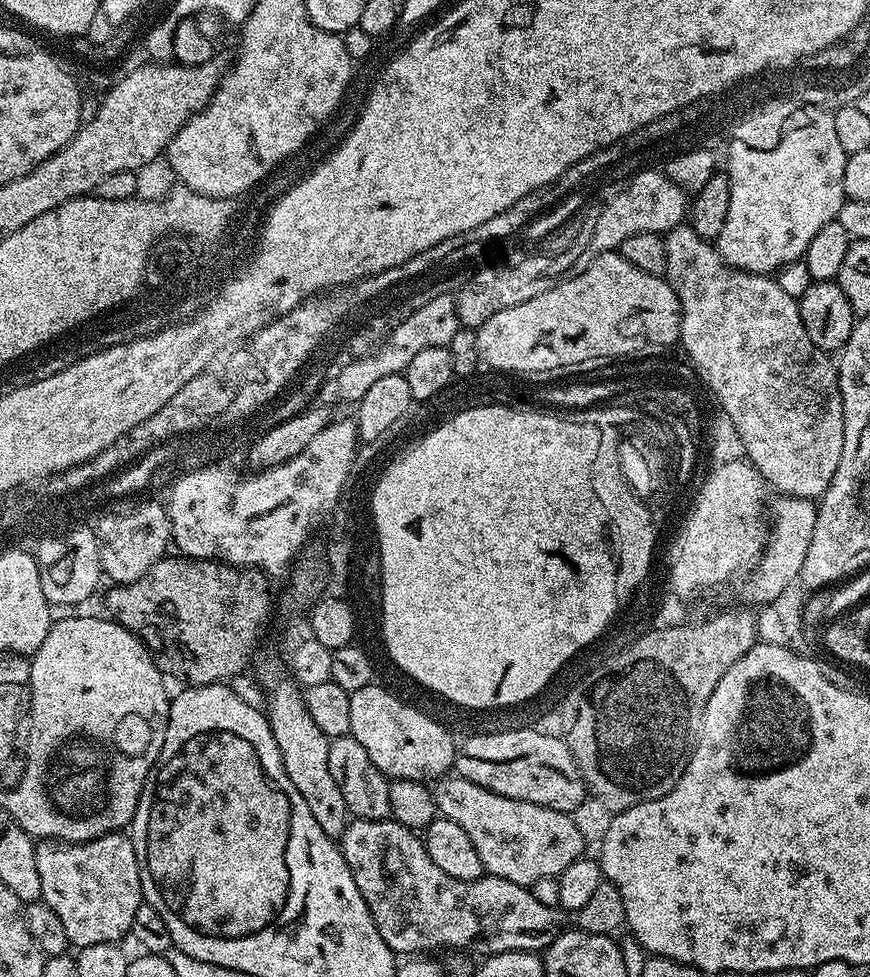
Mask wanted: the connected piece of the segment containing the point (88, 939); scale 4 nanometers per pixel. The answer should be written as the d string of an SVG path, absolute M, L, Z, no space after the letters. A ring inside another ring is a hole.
M123 831L111 832L93 840L87 840L81 844L65 843L63 846L59 840L40 838L36 840L36 857L38 858L38 875L42 877L42 894L40 895L40 900L46 906L50 906L50 910L54 910L54 914L58 914L58 919L62 921L62 927L66 929L66 938L73 949L79 950L86 946L98 946L99 944L114 944L123 941L123 936L127 937L131 933L134 913L138 911L138 906L142 902L144 894L142 882L140 881L140 871L138 870L138 858L132 845L131 835L125 834Z

